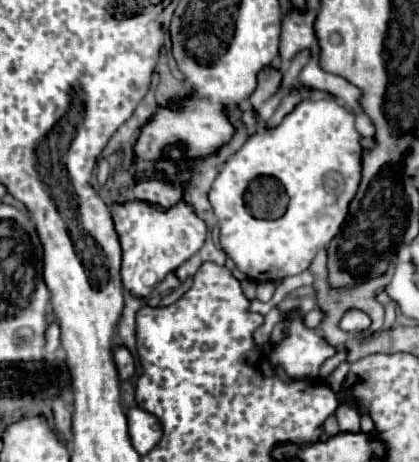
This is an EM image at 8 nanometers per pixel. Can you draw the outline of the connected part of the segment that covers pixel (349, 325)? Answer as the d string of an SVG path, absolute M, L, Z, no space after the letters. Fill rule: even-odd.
M350 308L344 312L344 316L340 318L340 330L344 332L360 332L360 330L366 330L370 326L370 318L368 314L364 314L362 310L356 310L356 308Z

